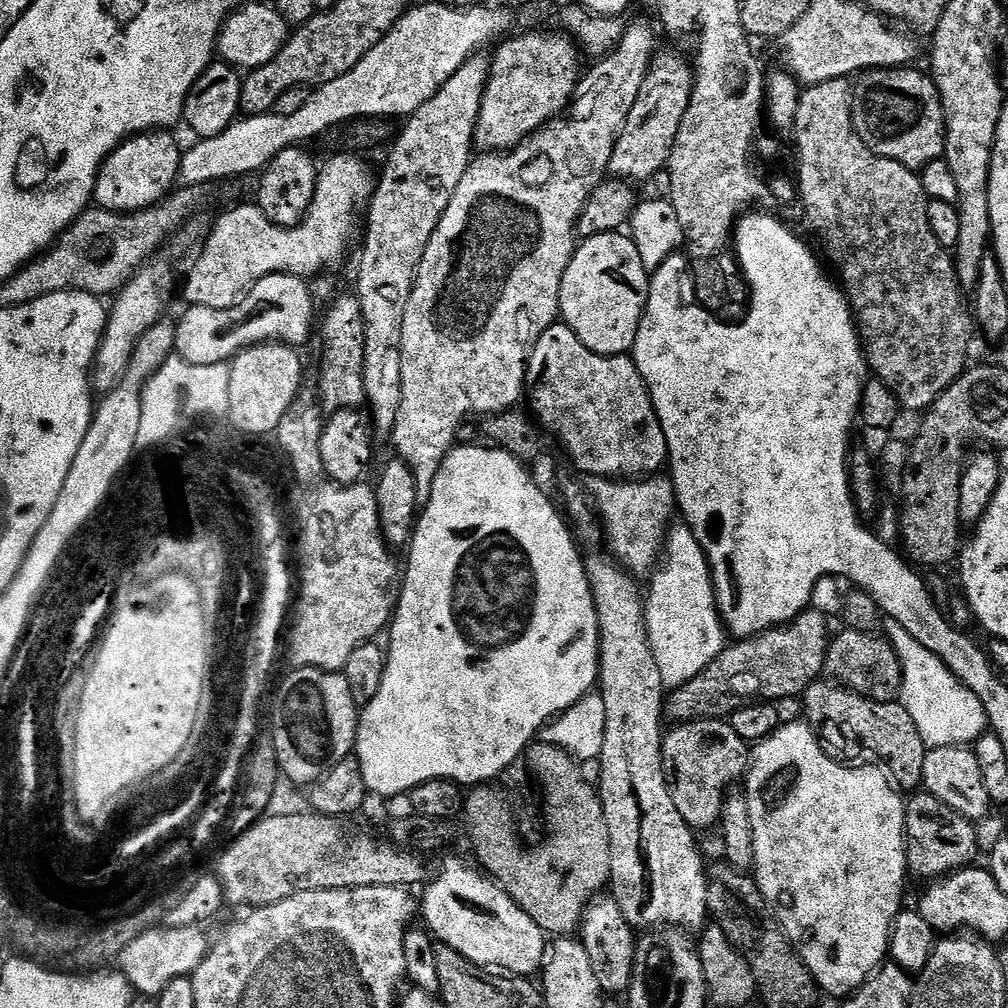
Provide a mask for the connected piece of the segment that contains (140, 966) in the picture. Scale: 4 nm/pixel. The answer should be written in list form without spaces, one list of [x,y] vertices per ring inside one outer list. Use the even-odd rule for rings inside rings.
[[[157,926],[134,939],[118,959],[119,967],[129,984],[141,996],[159,997],[163,988],[170,986],[170,982],[177,976],[191,977],[196,967],[204,960],[208,953],[210,940],[207,940],[203,927],[170,928]]]

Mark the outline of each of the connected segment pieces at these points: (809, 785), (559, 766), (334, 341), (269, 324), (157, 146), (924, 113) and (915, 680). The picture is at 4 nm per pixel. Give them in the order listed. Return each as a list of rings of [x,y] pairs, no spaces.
[[[788,722],[781,723],[779,730],[774,734],[770,734],[766,739],[759,741],[751,749],[750,752],[750,763],[746,773],[746,795],[748,798],[748,813],[750,814],[750,826],[754,830],[754,846],[752,847],[752,868],[754,869],[754,879],[757,886],[761,890],[761,894],[764,896],[764,900],[770,909],[773,916],[780,923],[785,934],[788,936],[789,941],[796,948],[796,952],[800,955],[802,962],[808,968],[810,975],[816,980],[816,985],[821,993],[826,994],[829,992],[832,996],[840,996],[839,998],[847,998],[852,993],[857,992],[858,989],[864,985],[864,983],[877,972],[877,970],[889,959],[888,955],[888,943],[892,937],[892,927],[894,926],[894,918],[902,910],[900,904],[904,900],[904,879],[909,879],[910,873],[908,870],[908,849],[906,847],[906,841],[904,838],[904,814],[906,811],[906,800],[905,797],[900,797],[901,793],[894,787],[893,781],[890,779],[887,772],[883,768],[875,766],[849,766],[847,763],[839,760],[830,759],[823,750],[820,749],[820,742],[817,733],[813,731],[807,723],[799,722],[800,724],[788,724]]]
[[[547,742],[533,743],[524,752],[524,755],[508,769],[508,773],[512,775],[512,778],[526,778],[528,782],[544,782],[546,788],[548,788],[548,796],[550,796],[550,804],[553,804],[554,818],[514,818],[516,820],[526,820],[524,828],[514,828],[514,822],[512,828],[503,828],[498,820],[493,820],[490,814],[482,815],[478,809],[478,802],[468,798],[464,802],[464,811],[462,813],[462,821],[468,828],[472,828],[472,844],[476,847],[476,856],[480,862],[479,867],[489,876],[491,879],[497,881],[501,888],[507,892],[510,899],[515,902],[521,910],[526,914],[530,914],[530,918],[538,927],[540,927],[545,934],[552,938],[568,938],[573,935],[580,927],[580,918],[584,915],[584,907],[588,904],[589,900],[595,898],[595,896],[601,895],[609,887],[612,871],[610,870],[610,830],[606,824],[606,814],[604,813],[604,807],[600,801],[600,794],[595,783],[592,784],[584,777],[584,772],[577,764],[577,761],[570,755],[569,752],[563,752],[562,749],[556,748],[553,744]]]
[[[355,294],[337,295],[324,316],[324,349],[320,352],[320,373],[314,391],[325,413],[340,408],[360,408],[364,399],[364,315]]]
[[[279,272],[259,280],[232,308],[214,310],[210,306],[189,305],[176,324],[177,355],[188,364],[214,366],[231,361],[242,349],[255,344],[279,342],[301,346],[308,340],[312,304],[311,287],[301,277]]]
[[[168,130],[129,136],[104,159],[96,179],[95,203],[111,212],[137,212],[154,206],[177,187],[182,145]]]
[[[905,66],[902,68],[874,68],[865,71],[855,81],[855,83],[857,82],[856,89],[851,89],[850,95],[852,98],[852,125],[858,138],[862,138],[862,142],[866,142],[866,146],[870,150],[874,150],[874,154],[878,154],[882,158],[890,158],[894,162],[902,162],[902,166],[907,168],[919,170],[930,162],[943,157],[944,107],[931,75],[927,71],[915,72],[914,69],[915,67]]]
[[[894,619],[883,621],[882,632],[890,641],[892,648],[900,655],[900,663],[904,669],[904,681],[900,687],[899,703],[914,718],[914,726],[918,726],[918,734],[922,734],[922,742],[928,748],[942,746],[972,746],[977,738],[989,731],[986,710],[982,702],[937,656],[930,654],[926,646],[914,642],[907,628],[903,628]]]

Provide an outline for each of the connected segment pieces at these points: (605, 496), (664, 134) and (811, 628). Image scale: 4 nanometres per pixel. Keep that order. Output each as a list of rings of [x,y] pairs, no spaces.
[[[662,474],[634,481],[593,477],[589,481],[588,490],[599,512],[604,540],[606,544],[608,542],[606,546],[611,555],[634,574],[652,569],[668,522],[676,512],[676,492],[671,479]]]
[[[657,51],[652,60],[652,69],[646,74],[646,82],[642,82],[642,90],[638,90],[638,102],[634,102],[634,110],[630,110],[630,118],[626,118],[626,126],[618,134],[618,142],[614,146],[614,154],[608,163],[608,172],[617,181],[637,182],[636,180],[648,180],[665,171],[668,167],[668,159],[672,153],[674,142],[678,138],[678,126],[682,124],[682,118],[690,106],[692,97],[692,82],[694,68],[688,64],[676,52]]]
[[[805,610],[788,624],[732,642],[736,644],[729,643],[698,678],[667,693],[667,719],[672,722],[718,720],[731,717],[747,704],[803,697],[804,691],[825,675],[824,663],[830,643],[828,624],[829,617]]]

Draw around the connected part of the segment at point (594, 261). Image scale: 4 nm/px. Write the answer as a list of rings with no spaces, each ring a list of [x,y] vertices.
[[[615,231],[589,236],[572,253],[572,260],[562,274],[560,316],[563,323],[574,330],[582,346],[594,350],[599,356],[623,356],[631,353],[638,338],[644,310],[648,307],[649,283],[649,269],[642,266],[642,258],[638,258],[638,250],[631,235]]]

